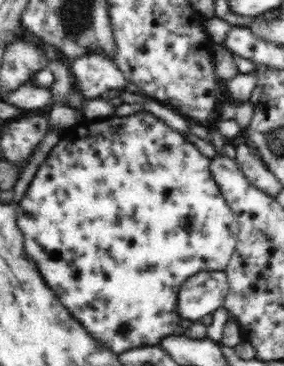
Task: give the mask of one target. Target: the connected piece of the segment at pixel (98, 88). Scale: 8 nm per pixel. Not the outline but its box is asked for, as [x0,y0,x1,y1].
[69,52,129,100]

